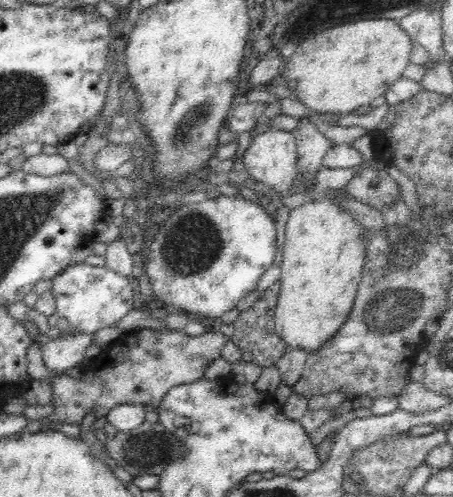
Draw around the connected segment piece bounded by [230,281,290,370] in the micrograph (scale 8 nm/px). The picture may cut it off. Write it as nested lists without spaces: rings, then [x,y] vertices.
[[[279,281],[274,282],[268,290],[260,294],[252,307],[237,315],[237,319],[233,323],[234,332],[230,340],[238,345],[238,349],[242,353],[240,362],[258,364],[261,370],[273,365],[278,368],[277,363],[280,361],[280,358],[290,349],[280,336],[278,336],[275,329],[275,308],[280,291],[281,284]]]

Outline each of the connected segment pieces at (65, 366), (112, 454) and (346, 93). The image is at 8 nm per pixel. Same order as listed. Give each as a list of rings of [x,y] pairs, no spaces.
[[[71,332],[66,338],[41,339],[41,354],[45,367],[56,373],[64,373],[81,364],[88,346],[92,344],[92,335]]]
[[[144,422],[130,432],[118,432],[114,438],[109,435],[106,452],[110,458],[116,460],[118,466],[122,466],[132,476],[146,473],[160,476],[168,463],[184,458],[188,449],[184,447],[184,443],[176,437],[176,434],[168,432],[159,422],[154,424]]]
[[[376,18],[342,24],[314,34],[298,45],[293,57],[285,64],[279,81],[284,80],[287,88],[294,92],[295,98],[313,111],[348,114],[359,106],[368,106],[374,98],[384,95],[403,76],[405,68],[411,63],[413,43],[410,35],[400,27],[399,20]]]

